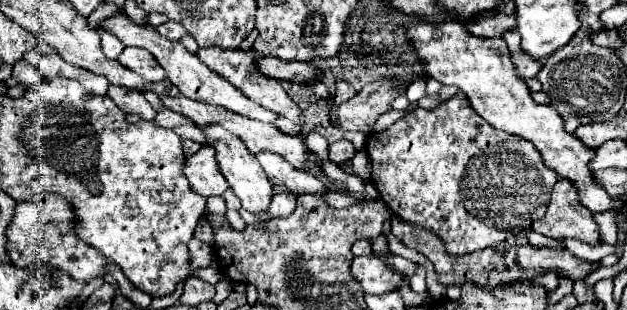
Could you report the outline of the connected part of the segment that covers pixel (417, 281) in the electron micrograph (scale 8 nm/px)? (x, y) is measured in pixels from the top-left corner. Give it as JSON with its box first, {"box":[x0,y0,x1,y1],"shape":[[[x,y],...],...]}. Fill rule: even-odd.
{"box":[409,266,427,292],"shape":[[[417,266],[415,274],[409,278],[409,284],[411,284],[411,290],[413,292],[425,292],[427,286],[425,286],[425,268],[423,266]]]}

